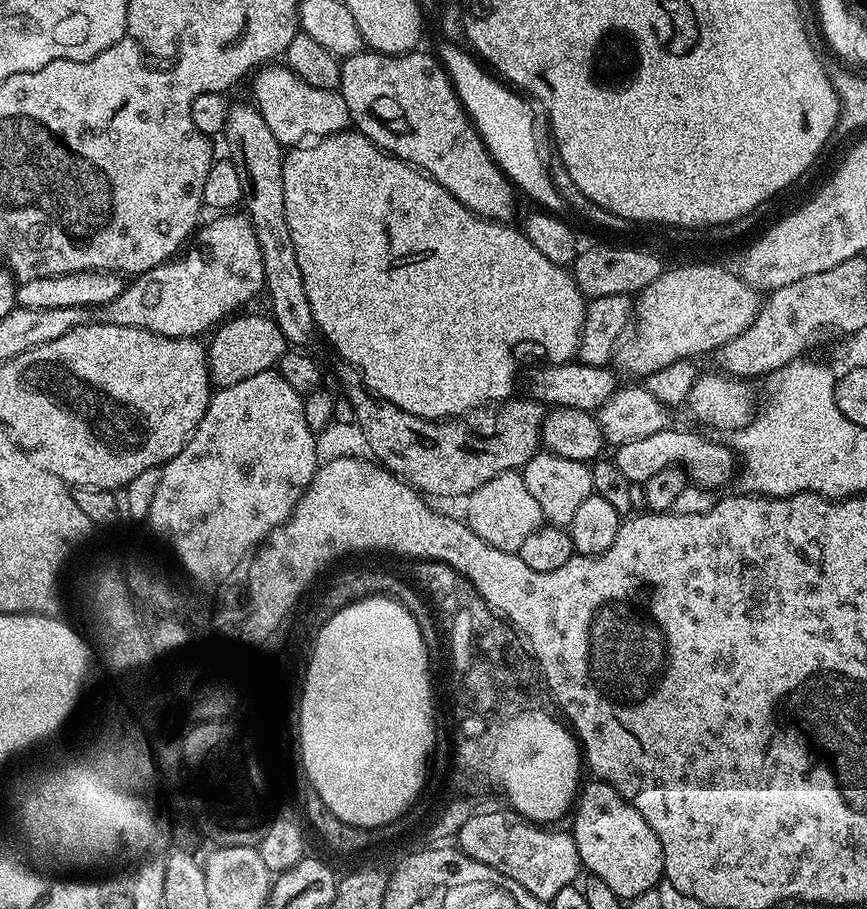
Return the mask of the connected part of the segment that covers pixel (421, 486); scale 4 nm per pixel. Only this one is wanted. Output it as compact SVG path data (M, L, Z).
M355 383L349 386L346 398L354 406L356 424L361 434L364 435L369 450L373 452L371 455L392 475L407 480L425 497L461 496L461 498L467 498L474 490L478 490L478 486L490 482L490 478L503 472L523 469L524 464L530 462L530 458L541 451L540 435L544 426L546 408L539 400L512 398L507 402L489 407L487 410L470 412L466 416L427 420L394 406L388 400L377 398L363 383Z

